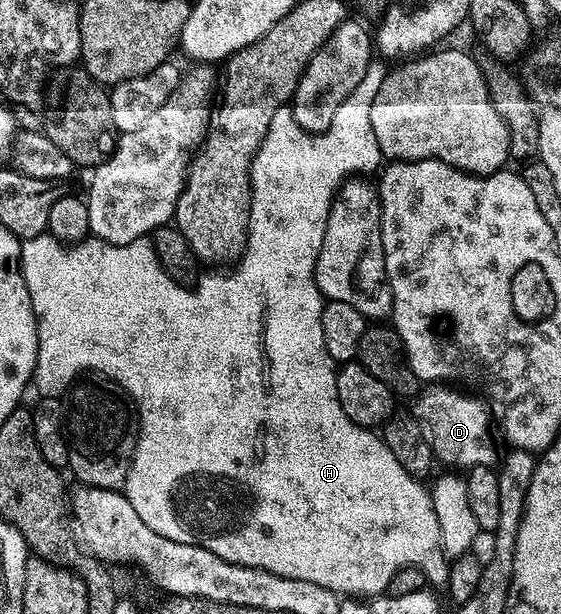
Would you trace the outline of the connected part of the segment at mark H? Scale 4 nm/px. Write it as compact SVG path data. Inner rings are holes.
M372 60L363 82L347 96L341 107L337 107L333 123L323 133L306 133L291 116L290 108L279 109L277 115L273 115L273 123L269 123L269 131L251 165L251 222L247 245L243 248L243 256L228 268L231 269L228 273L204 272L193 287L177 281L172 285L163 285L163 277L155 277L155 273L151 273L149 285L139 285L139 267L143 260L137 251L99 253L98 239L64 243L46 231L26 238L19 250L19 268L23 270L25 287L35 312L39 340L34 388L39 388L40 394L51 395L56 392L54 389L66 390L74 386L80 380L79 373L91 373L87 375L98 375L125 387L134 400L136 410L141 411L139 438L125 486L129 503L133 503L133 511L137 511L137 515L141 515L141 519L145 519L153 531L165 535L165 539L200 545L205 547L205 551L213 551L213 555L221 555L221 559L229 563L264 569L285 579L305 579L305 583L317 583L317 587L329 587L348 595L382 594L389 574L396 574L405 567L419 568L432 586L443 587L447 584L449 568L449 558L443 553L441 529L430 492L426 488L423 490L422 480L412 477L405 467L401 467L401 463L397 463L397 455L389 451L375 429L353 423L353 419L345 415L345 407L341 407L341 399L337 399L337 362L325 349L325 331L321 331L325 298L315 282L315 264L325 239L331 204L335 202L335 195L344 181L371 175L367 174L371 172L374 174L385 161L379 150L377 135L373 135L371 118L371 104L385 76L382 64L382 60Z

